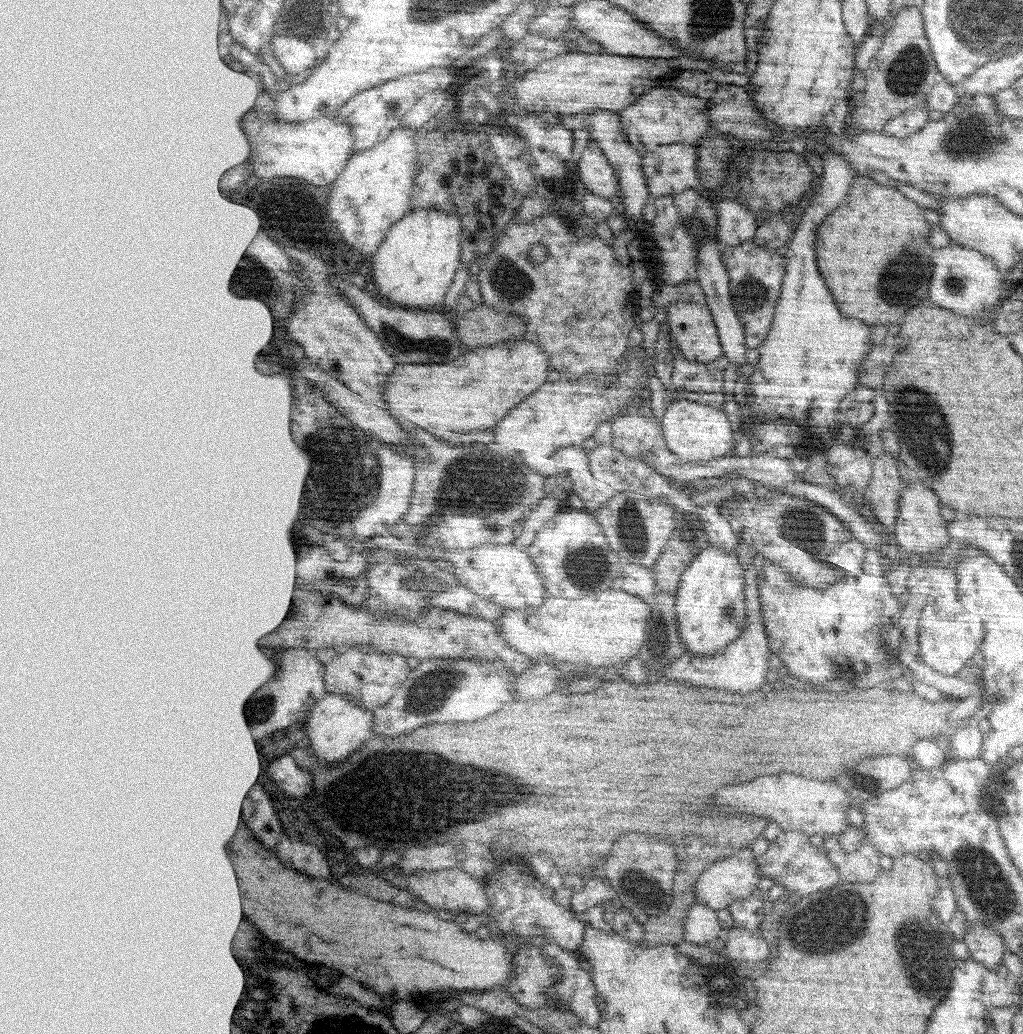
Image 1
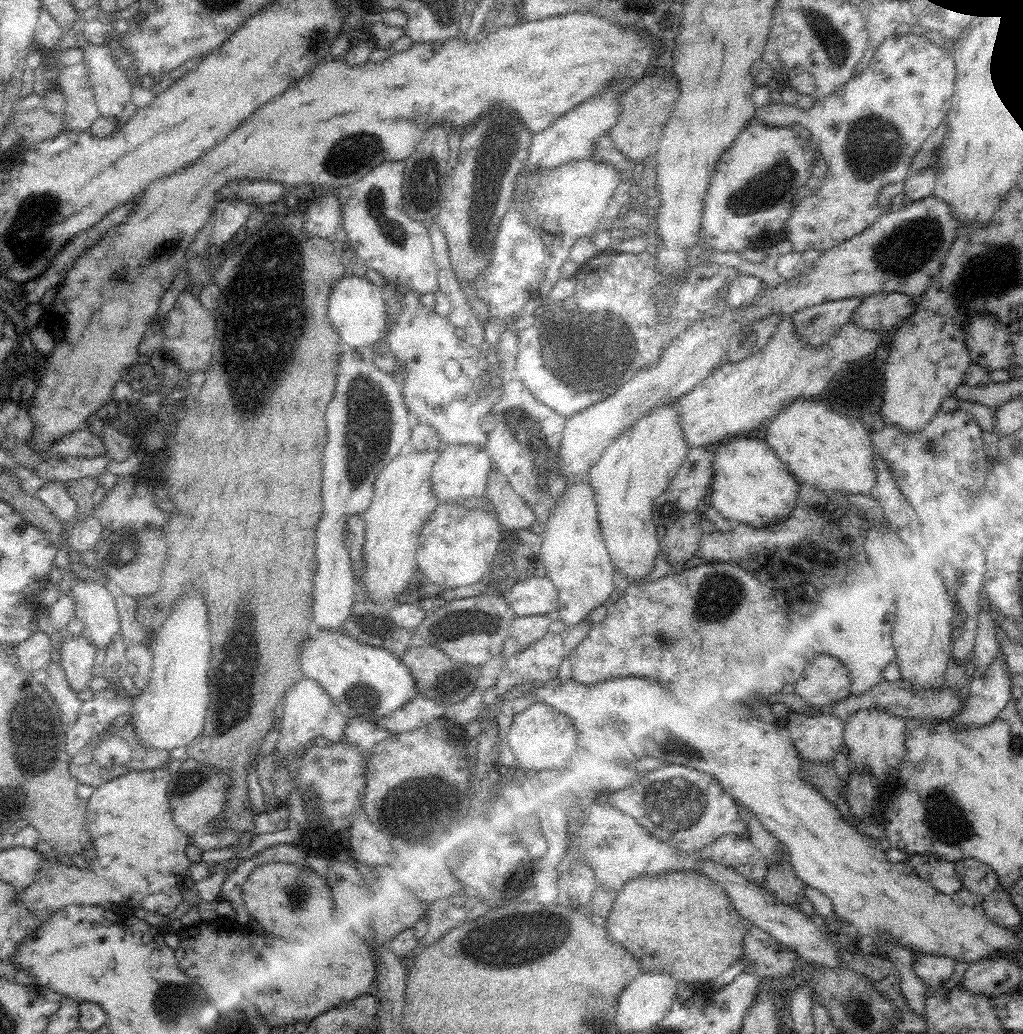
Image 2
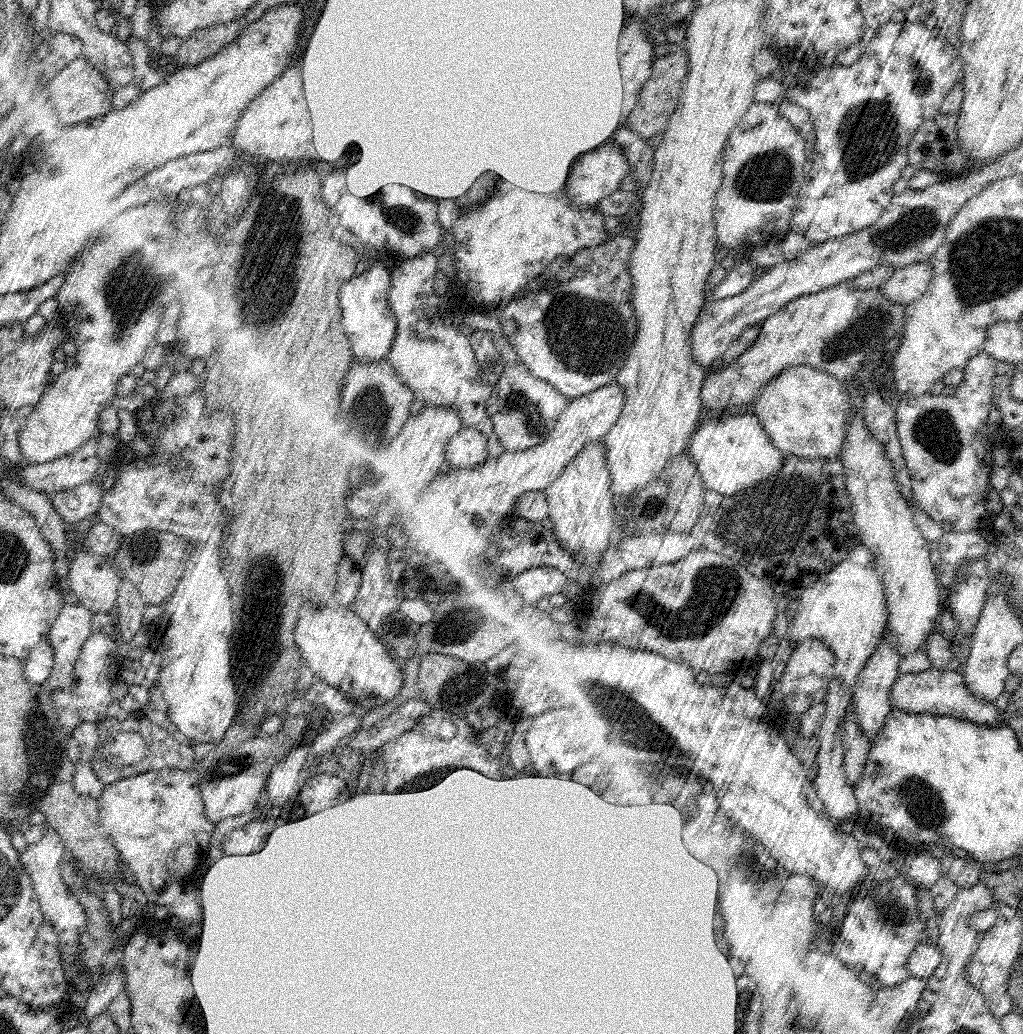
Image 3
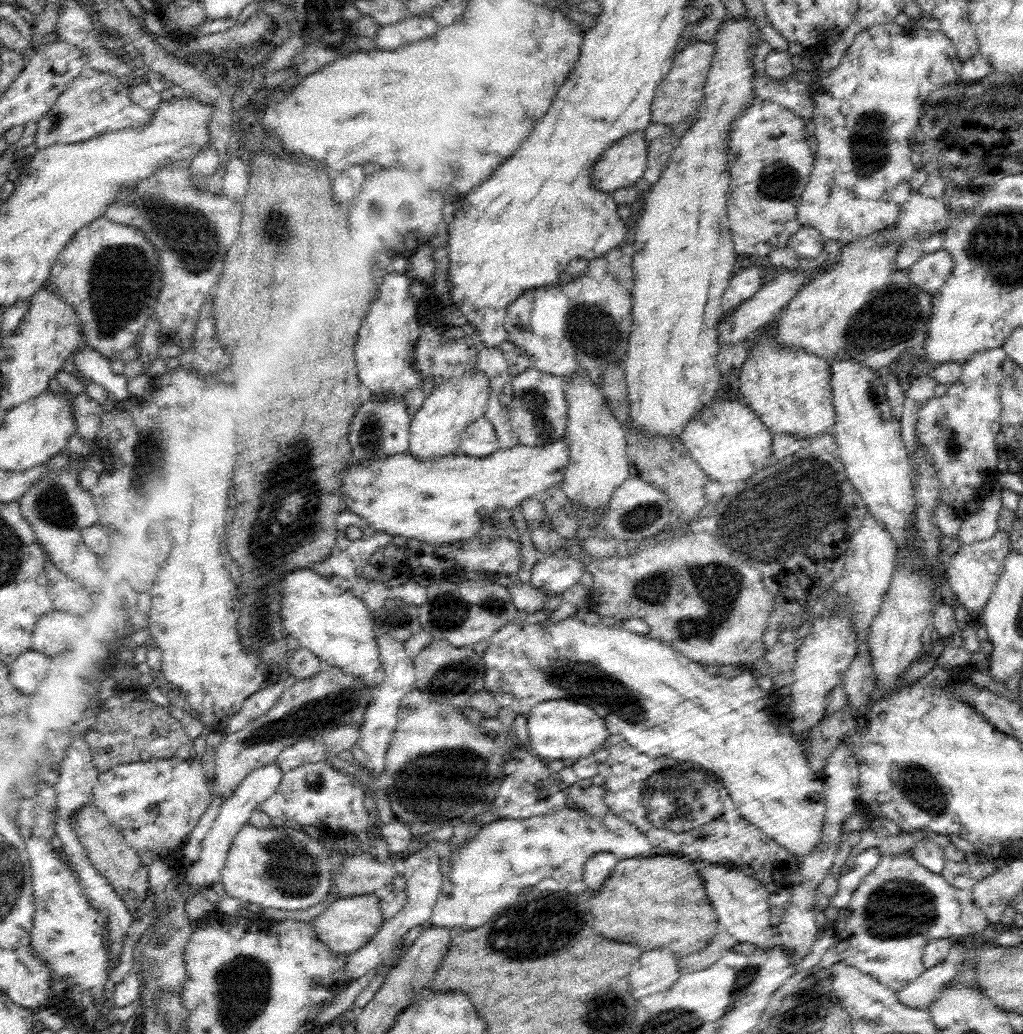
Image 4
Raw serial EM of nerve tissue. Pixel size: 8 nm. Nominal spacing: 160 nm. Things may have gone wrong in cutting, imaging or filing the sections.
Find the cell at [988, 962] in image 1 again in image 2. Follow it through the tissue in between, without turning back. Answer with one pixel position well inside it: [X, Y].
[16, 865]

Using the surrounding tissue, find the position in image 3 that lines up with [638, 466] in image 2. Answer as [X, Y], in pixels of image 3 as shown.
[641, 454]

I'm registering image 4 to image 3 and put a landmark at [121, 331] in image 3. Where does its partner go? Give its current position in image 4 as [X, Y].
[111, 330]

